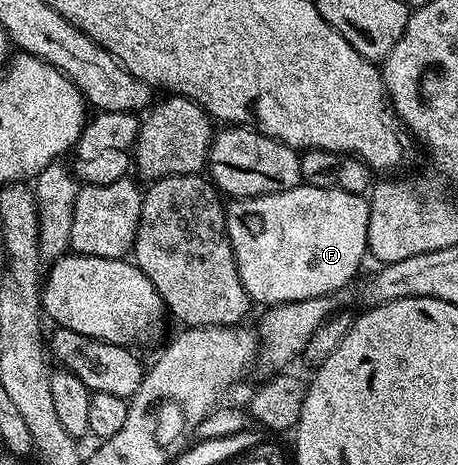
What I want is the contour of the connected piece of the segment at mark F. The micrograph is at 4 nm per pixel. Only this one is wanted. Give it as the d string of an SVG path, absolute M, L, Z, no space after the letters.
M306 184L294 186L280 194L262 194L256 198L236 198L226 203L227 235L233 248L241 284L252 303L260 307L276 306L278 302L296 302L336 294L356 281L355 273L368 257L370 201L362 194L345 192L339 186L313 188Z

